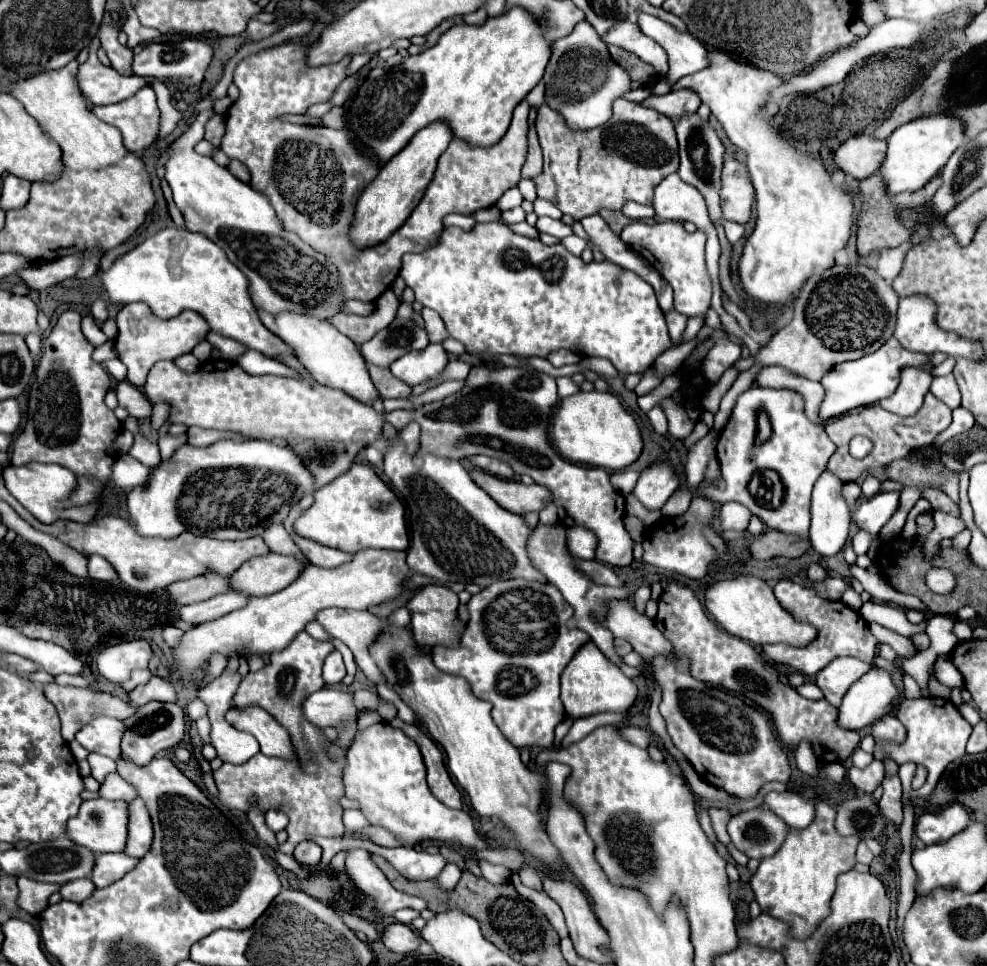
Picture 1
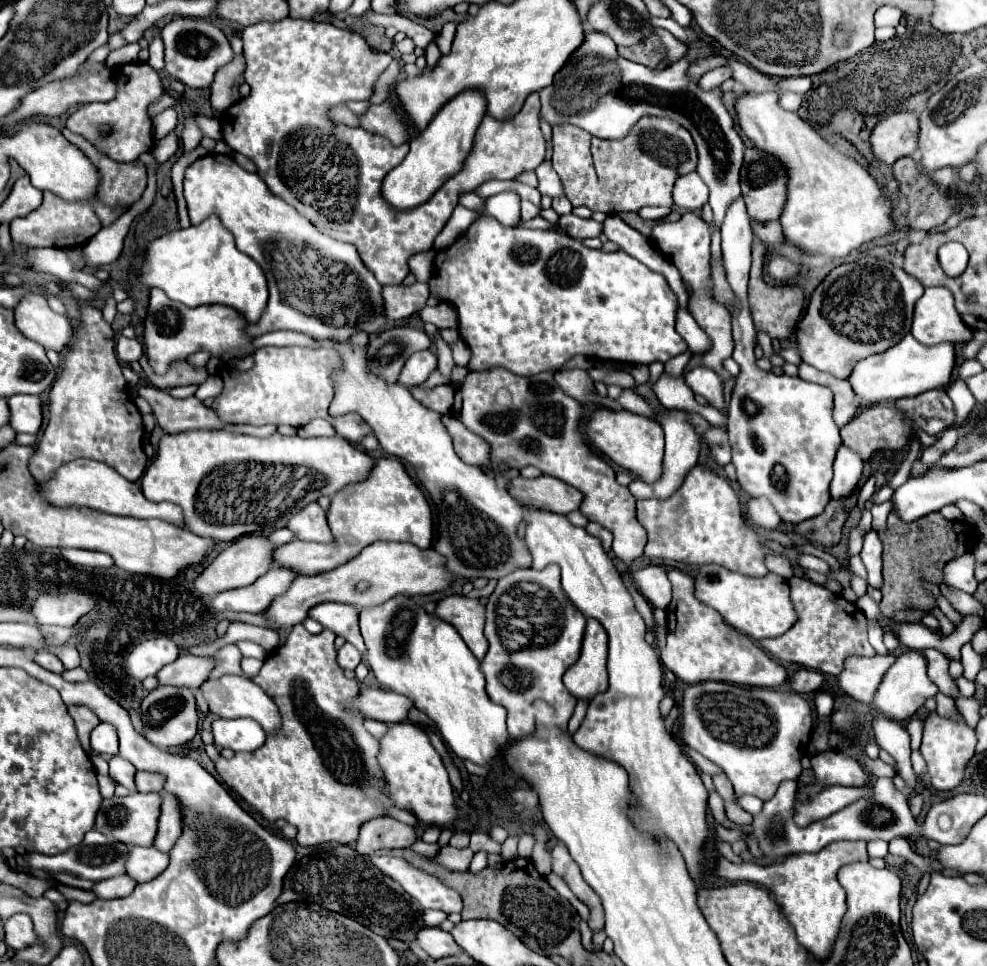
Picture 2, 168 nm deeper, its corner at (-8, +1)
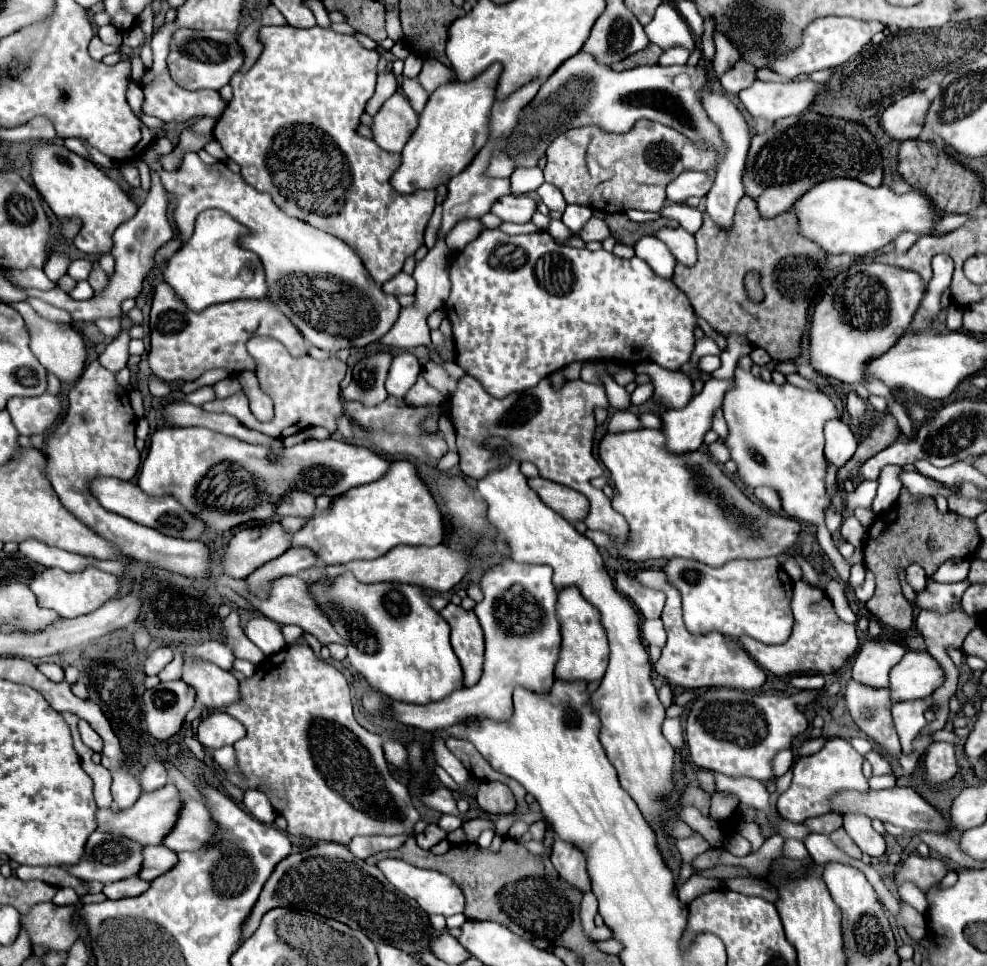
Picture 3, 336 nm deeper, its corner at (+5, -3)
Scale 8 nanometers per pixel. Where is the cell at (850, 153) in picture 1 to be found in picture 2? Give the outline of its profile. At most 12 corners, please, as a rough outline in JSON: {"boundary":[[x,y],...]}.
{"boundary":[[918,114],[882,118],[872,132],[878,160],[894,164],[918,150]]}

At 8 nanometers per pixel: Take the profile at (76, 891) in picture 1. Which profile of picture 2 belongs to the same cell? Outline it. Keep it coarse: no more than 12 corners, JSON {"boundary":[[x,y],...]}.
{"boundary":[[128,874],[98,882],[98,898],[130,896],[136,880]]}

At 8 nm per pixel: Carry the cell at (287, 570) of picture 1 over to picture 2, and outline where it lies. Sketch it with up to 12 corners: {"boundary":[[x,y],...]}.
{"boundary":[[396,458],[332,496],[330,544],[276,566],[326,572],[378,540],[430,548],[432,508]]}

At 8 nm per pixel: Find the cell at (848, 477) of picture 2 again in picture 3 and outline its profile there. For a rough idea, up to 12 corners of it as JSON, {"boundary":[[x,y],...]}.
{"boundary":[[841,420],[825,424],[825,458],[845,466],[857,438]]}

